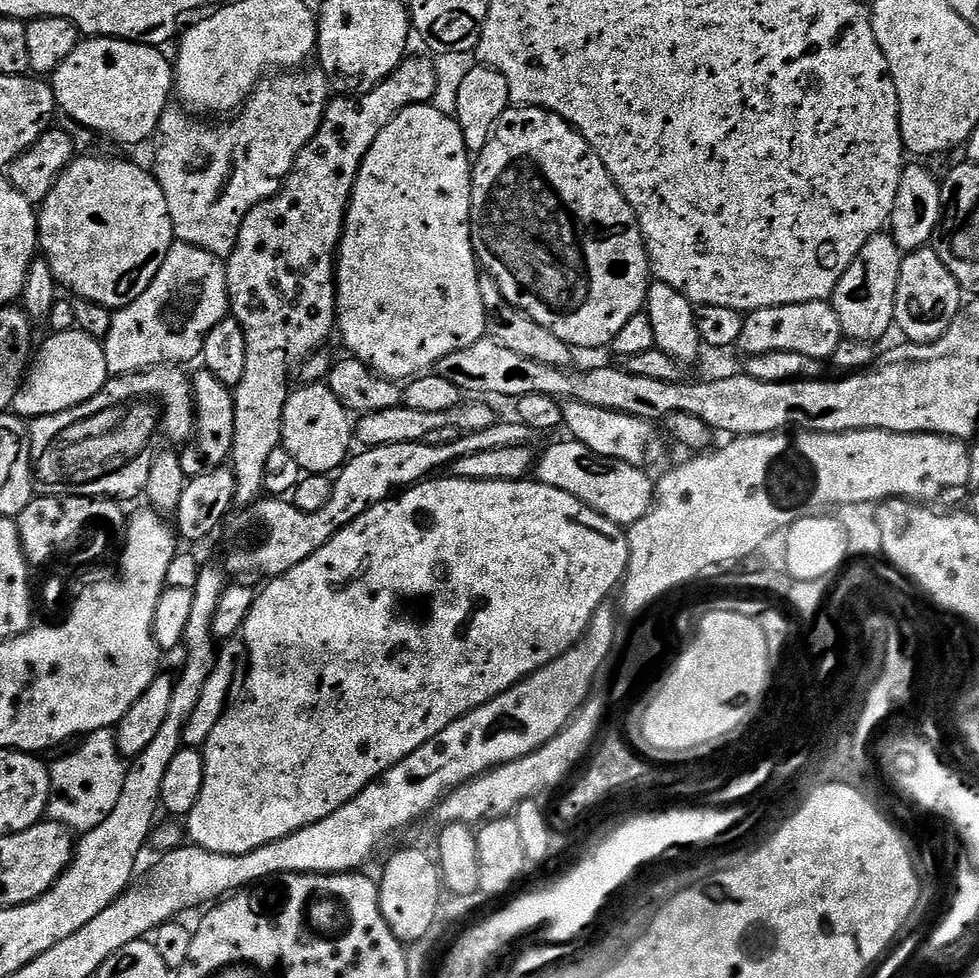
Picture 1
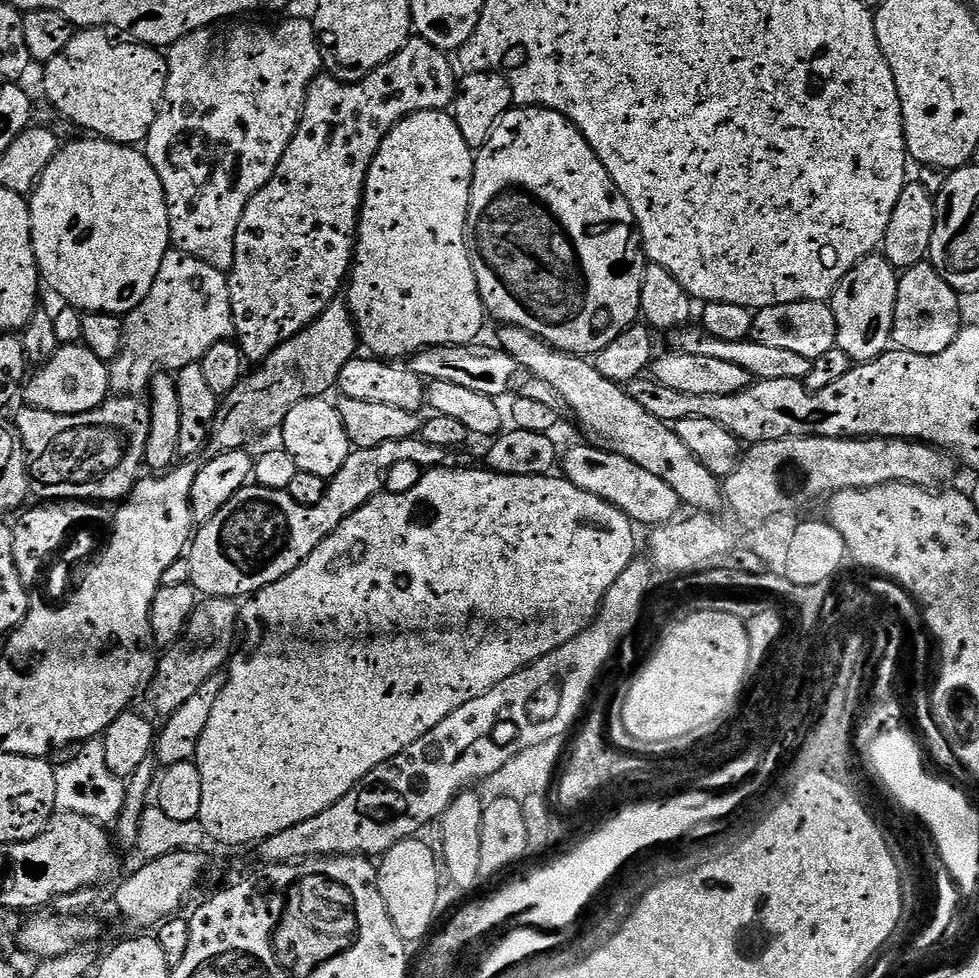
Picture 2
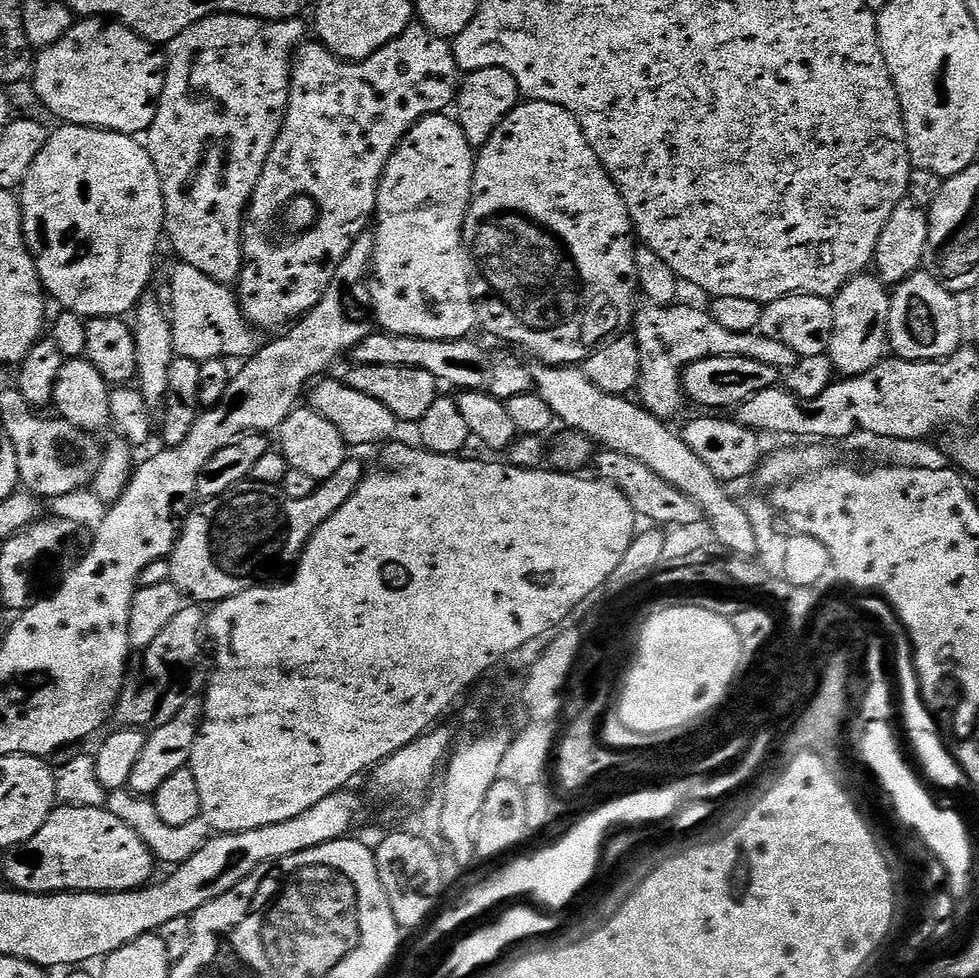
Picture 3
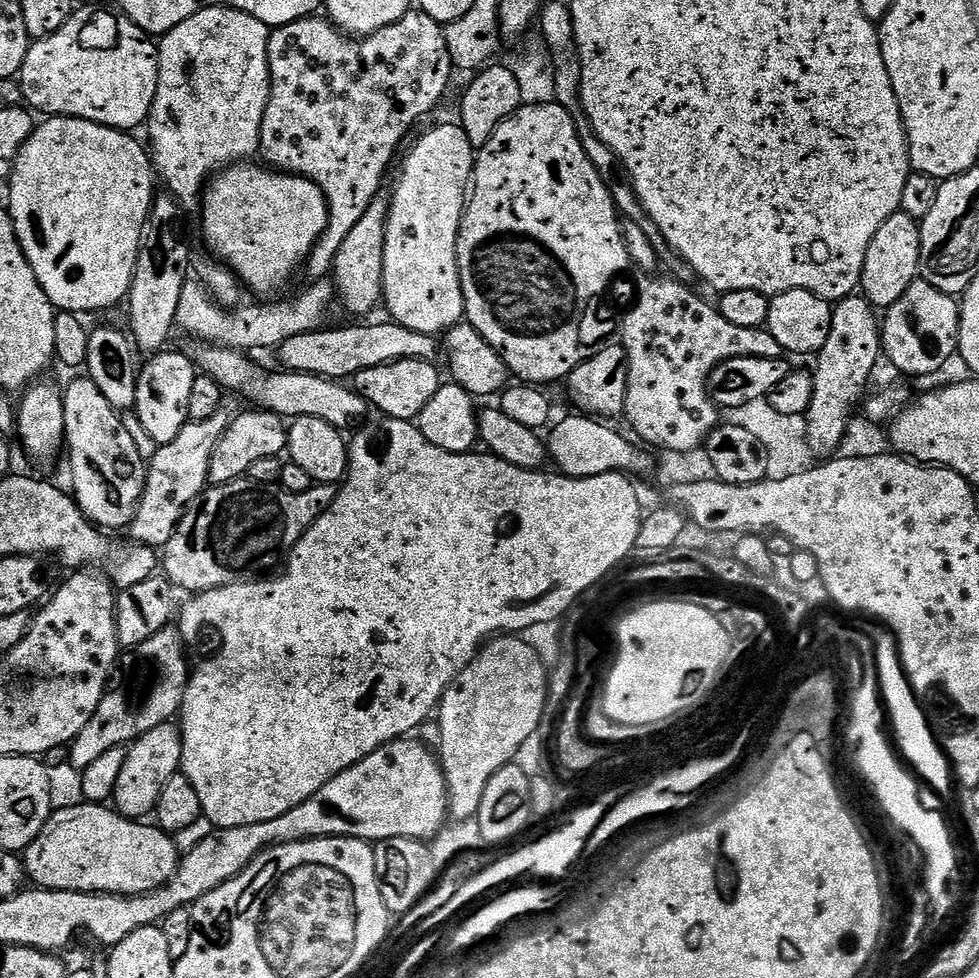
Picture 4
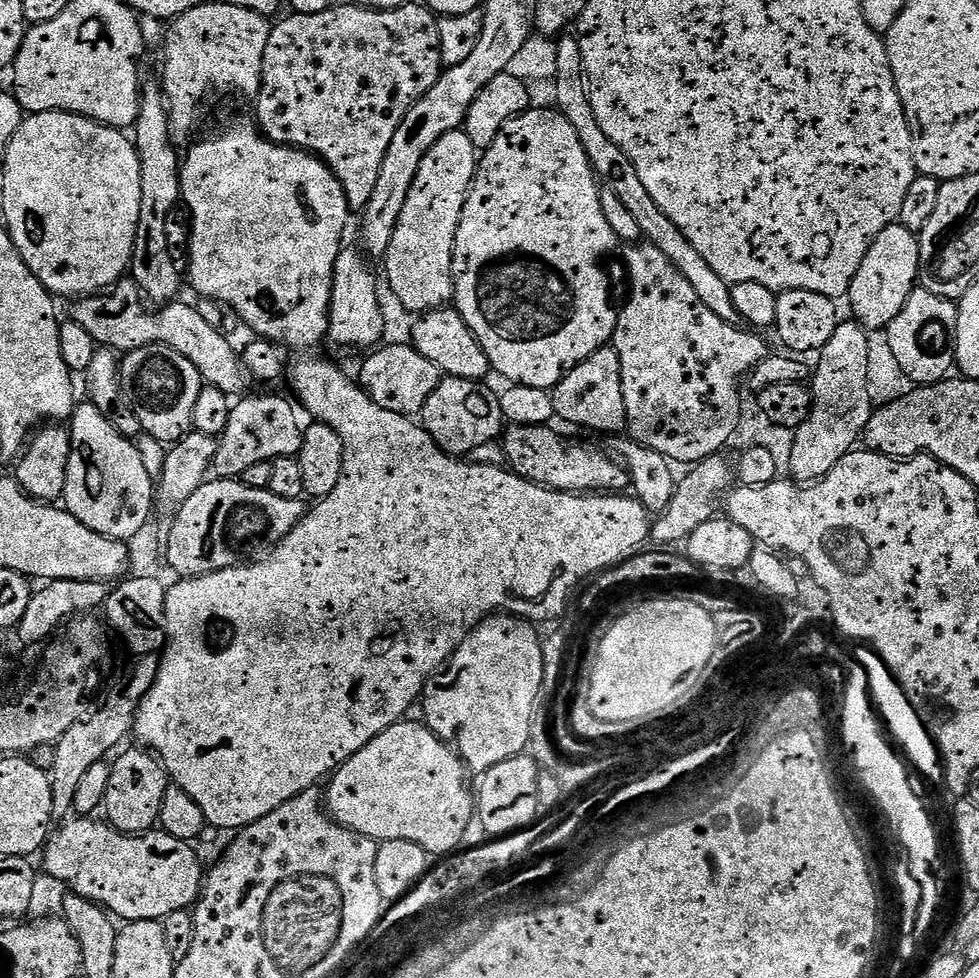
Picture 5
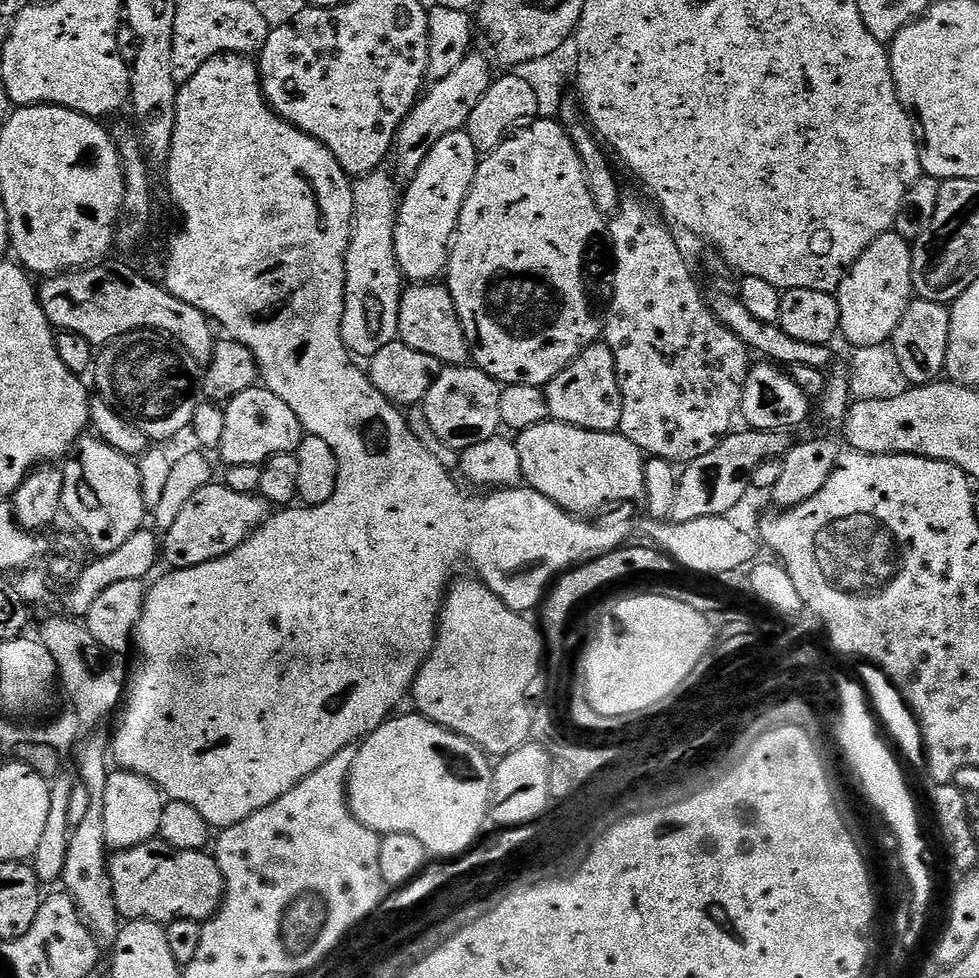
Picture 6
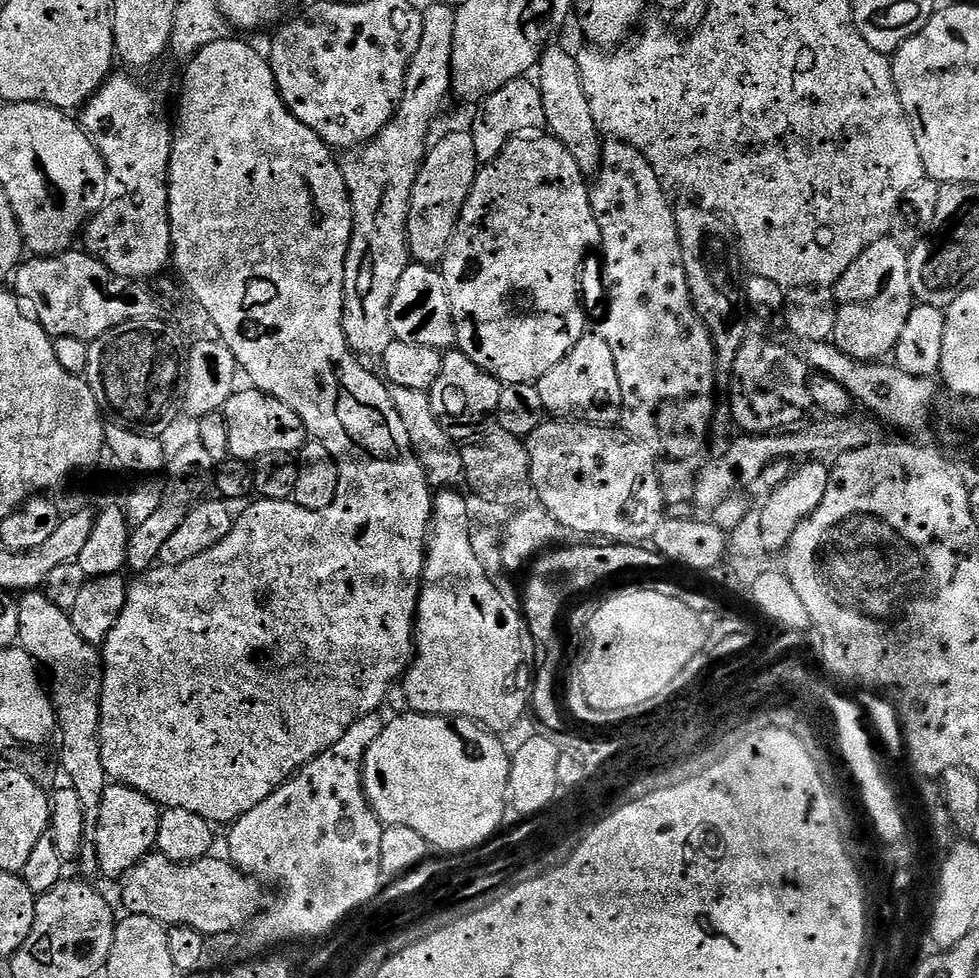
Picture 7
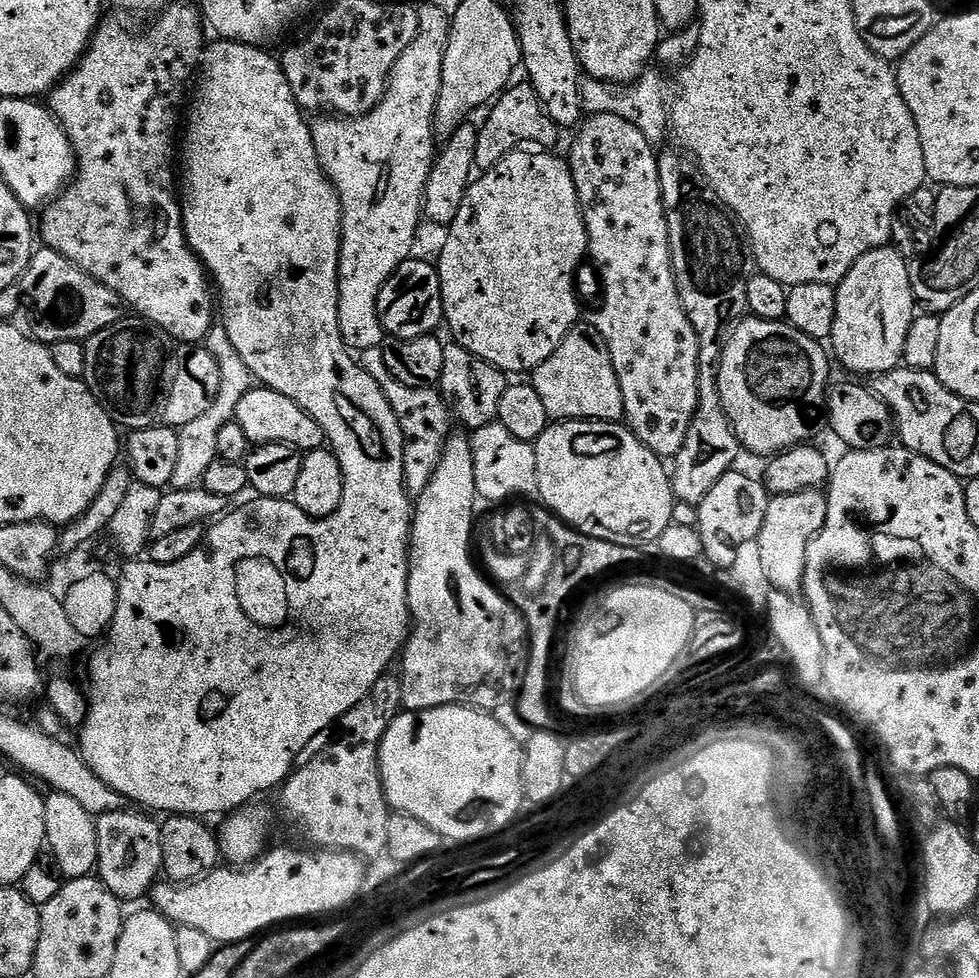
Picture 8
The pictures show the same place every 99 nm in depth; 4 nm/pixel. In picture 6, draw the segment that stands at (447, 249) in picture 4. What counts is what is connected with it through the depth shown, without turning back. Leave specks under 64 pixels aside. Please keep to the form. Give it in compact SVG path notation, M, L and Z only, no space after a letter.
M466 130L446 134L426 154L426 162L418 166L418 174L407 181L405 192L398 204L396 229L394 230L394 250L405 281L418 284L436 282L445 275L448 254L456 235L456 223L460 221L462 206L474 182L478 153L470 134Z

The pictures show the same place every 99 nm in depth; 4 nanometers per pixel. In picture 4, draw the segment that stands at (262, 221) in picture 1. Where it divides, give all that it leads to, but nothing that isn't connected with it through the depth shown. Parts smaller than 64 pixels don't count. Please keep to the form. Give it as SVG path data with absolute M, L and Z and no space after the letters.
M419 10L407 12L398 18L398 22L359 38L341 32L331 20L319 15L271 29L268 57L272 93L262 120L259 155L264 156L263 163L275 171L305 176L319 186L328 200L328 229L308 255L306 272L312 278L324 278L333 271L338 249L346 234L350 234L350 230L361 221L362 214L370 210L370 202L381 195L384 175L400 143L447 94L454 69L444 30L445 25Z

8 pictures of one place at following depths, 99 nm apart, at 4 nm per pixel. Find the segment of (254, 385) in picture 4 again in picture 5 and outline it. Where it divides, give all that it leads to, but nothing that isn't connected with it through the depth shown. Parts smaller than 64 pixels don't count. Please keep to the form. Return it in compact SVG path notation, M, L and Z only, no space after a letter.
M125 278L118 283L113 284L111 288L97 292L94 296L81 296L75 301L76 304L70 312L71 319L78 322L78 326L82 326L86 330L90 330L90 338L96 340L97 345L105 348L111 348L117 353L133 352L142 346L150 346L151 344L165 344L174 350L178 350L178 354L182 354L182 358L190 358L190 362L194 362L194 366L198 370L201 381L207 387L217 388L226 393L229 398L239 397L241 394L249 391L250 376L246 371L242 356L239 351L232 349L232 344L199 312L196 308L191 308L188 304L180 304L181 302L173 302L157 307L156 312L147 312L146 301L140 291L140 288L131 278Z

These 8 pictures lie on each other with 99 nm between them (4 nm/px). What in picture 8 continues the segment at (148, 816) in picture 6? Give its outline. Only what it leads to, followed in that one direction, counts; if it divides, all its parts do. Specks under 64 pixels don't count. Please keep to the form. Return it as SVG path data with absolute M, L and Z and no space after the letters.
M129 810L106 814L96 820L96 833L98 834L96 872L98 879L121 902L140 900L143 896L145 899L157 881L161 879L164 863L162 862L160 824L152 821L151 818L153 819L151 815L145 814L143 811Z

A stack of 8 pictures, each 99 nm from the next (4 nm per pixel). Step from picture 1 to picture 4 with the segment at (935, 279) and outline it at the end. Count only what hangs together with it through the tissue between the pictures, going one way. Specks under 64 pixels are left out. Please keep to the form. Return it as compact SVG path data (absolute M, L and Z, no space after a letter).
M918 278L890 306L882 316L882 352L894 367L908 376L932 376L939 368L948 364L951 356L957 355L960 347L960 305L953 297L946 295L942 290L930 286L924 279Z

